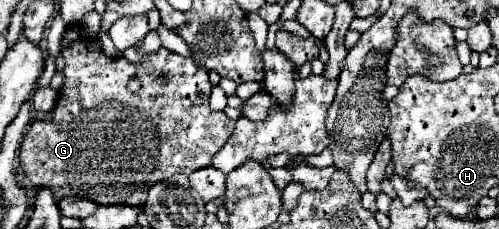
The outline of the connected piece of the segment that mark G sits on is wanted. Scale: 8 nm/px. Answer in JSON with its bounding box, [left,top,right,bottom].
[19,22,235,206]

